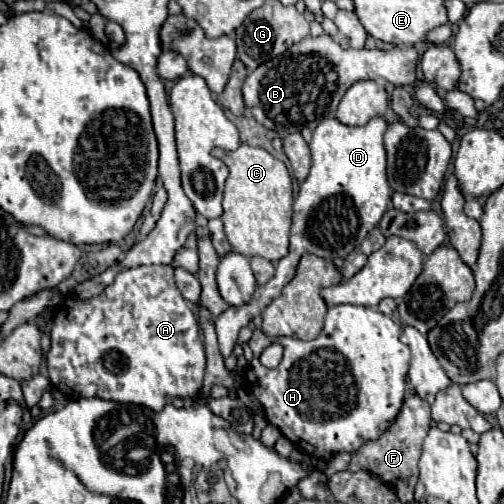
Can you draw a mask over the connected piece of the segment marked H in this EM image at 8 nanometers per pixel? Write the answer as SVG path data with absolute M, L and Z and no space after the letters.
M332 305L326 313L324 329L314 341L276 337L276 341L284 347L284 357L278 367L268 369L258 361L258 357L270 343L274 343L274 339L266 337L260 329L254 329L252 339L248 341L250 349L254 351L254 359L244 373L246 387L264 405L264 417L268 423L278 427L296 449L306 451L314 459L330 459L334 453L354 453L366 441L378 439L390 427L402 407L406 373L410 367L410 349L400 341L400 335L402 327L378 309Z

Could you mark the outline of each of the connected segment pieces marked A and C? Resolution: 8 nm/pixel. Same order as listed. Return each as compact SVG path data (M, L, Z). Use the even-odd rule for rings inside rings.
M140 265L134 269L122 269L114 283L108 285L102 295L76 301L64 299L52 319L52 345L46 353L46 369L54 387L66 389L72 397L100 397L118 403L136 403L160 411L172 403L174 397L198 399L204 379L204 345L194 313L186 305L178 291L170 265Z
M240 145L236 151L212 151L230 169L224 187L224 233L234 251L244 257L260 255L272 263L288 253L288 235L292 221L292 179L286 165L266 149Z

